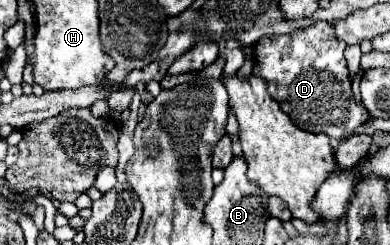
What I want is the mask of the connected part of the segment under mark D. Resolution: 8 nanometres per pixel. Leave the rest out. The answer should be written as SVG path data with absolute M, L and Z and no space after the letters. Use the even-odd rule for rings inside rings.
M326 22L284 36L264 36L254 46L254 74L266 80L268 94L300 130L324 132L332 140L346 140L370 120L370 114L352 100L344 48L346 44L332 36L332 28Z

